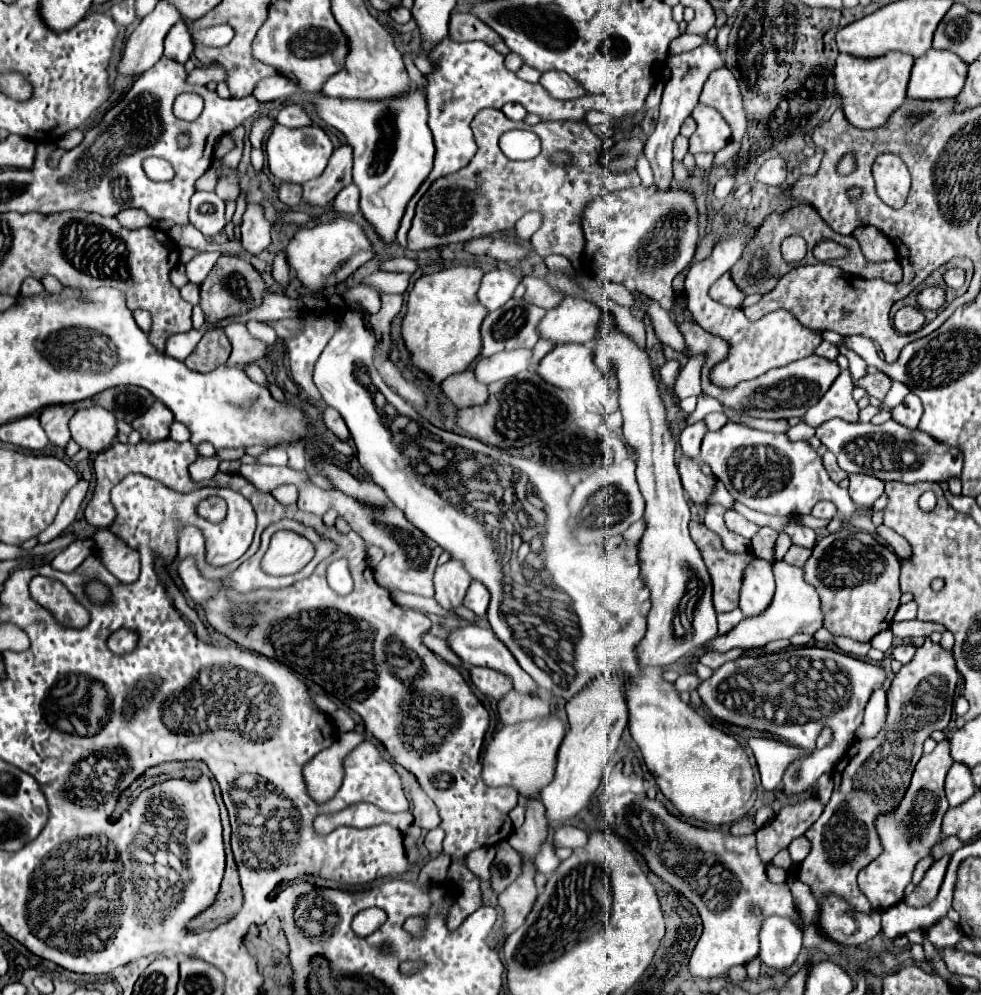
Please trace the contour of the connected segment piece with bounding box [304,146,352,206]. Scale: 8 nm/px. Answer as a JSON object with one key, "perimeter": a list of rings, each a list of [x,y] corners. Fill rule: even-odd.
{"perimeter":[[[340,146],[334,150],[322,176],[304,184],[304,200],[310,206],[326,206],[350,182],[352,182],[352,148]]]}

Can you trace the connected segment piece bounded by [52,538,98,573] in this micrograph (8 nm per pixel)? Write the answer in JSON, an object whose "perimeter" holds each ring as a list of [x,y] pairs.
{"perimeter":[[[91,538],[78,539],[52,560],[52,566],[62,572],[74,572],[88,556],[96,551],[98,551],[97,544]]]}

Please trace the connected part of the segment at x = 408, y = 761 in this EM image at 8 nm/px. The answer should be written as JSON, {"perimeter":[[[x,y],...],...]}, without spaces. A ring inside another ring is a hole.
{"perimeter":[[[244,478],[242,496],[252,502],[258,516],[258,530],[250,554],[258,550],[262,530],[282,518],[292,518],[304,526],[316,528],[320,536],[334,540],[336,552],[328,556],[312,576],[284,590],[252,594],[238,594],[232,590],[222,592],[204,608],[208,624],[242,648],[276,658],[296,674],[320,684],[330,696],[362,716],[365,734],[341,733],[330,748],[316,754],[304,766],[308,794],[316,802],[326,802],[338,792],[342,784],[344,756],[364,742],[367,735],[384,744],[392,760],[418,778],[422,790],[434,800],[442,818],[440,828],[446,832],[444,852],[452,856],[448,878],[462,890],[446,920],[448,930],[456,930],[466,916],[482,906],[480,880],[464,866],[464,858],[480,846],[498,844],[510,836],[512,822],[508,814],[518,802],[516,788],[492,788],[482,780],[480,752],[490,726],[490,714],[474,696],[460,670],[422,644],[420,636],[430,628],[428,616],[394,604],[388,590],[378,586],[374,578],[372,582],[368,580],[368,544],[356,532],[340,534],[338,530],[330,530],[320,518],[300,512],[296,506],[282,506],[270,494],[256,492],[256,488]],[[336,558],[348,558],[350,562],[354,590],[348,596],[338,596],[326,582],[326,566]],[[254,626],[262,628],[262,636],[248,634]]]}

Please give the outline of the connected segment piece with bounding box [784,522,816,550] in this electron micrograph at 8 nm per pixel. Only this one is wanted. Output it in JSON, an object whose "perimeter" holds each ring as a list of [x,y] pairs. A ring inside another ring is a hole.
{"perimeter":[[[790,522],[784,532],[790,534],[792,542],[798,544],[798,546],[804,546],[804,548],[810,548],[810,550],[816,546],[816,532],[810,530],[810,528],[804,528],[804,526],[798,526],[798,524]]]}

